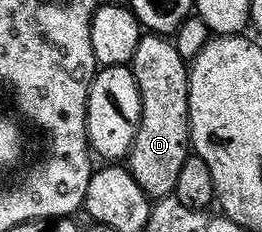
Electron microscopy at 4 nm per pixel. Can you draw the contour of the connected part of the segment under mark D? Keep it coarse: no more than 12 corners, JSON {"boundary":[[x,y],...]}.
{"boundary":[[170,38],[129,64],[141,121],[125,166],[152,200],[191,147],[188,64]]}

